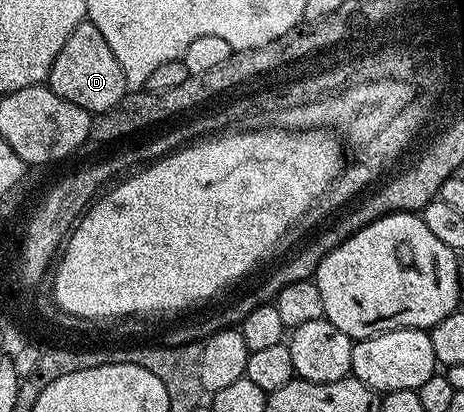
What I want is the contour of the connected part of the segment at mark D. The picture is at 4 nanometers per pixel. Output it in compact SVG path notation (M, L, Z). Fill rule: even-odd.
M88 20L79 22L72 36L68 36L64 48L60 48L60 56L56 56L50 69L48 85L56 96L90 111L94 116L110 110L128 93L120 60L112 56L112 48L108 48L108 40L100 36L100 28Z

